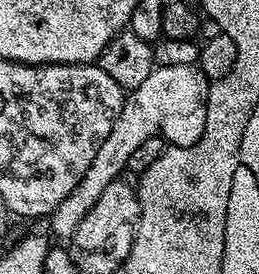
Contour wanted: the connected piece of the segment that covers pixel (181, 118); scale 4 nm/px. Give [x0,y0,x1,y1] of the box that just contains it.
[48,65,210,238]

